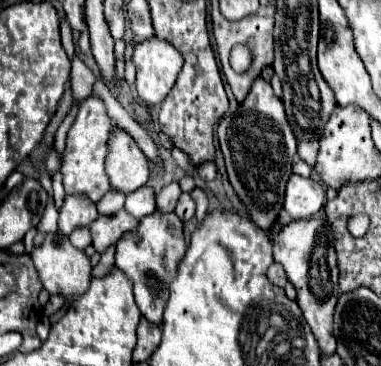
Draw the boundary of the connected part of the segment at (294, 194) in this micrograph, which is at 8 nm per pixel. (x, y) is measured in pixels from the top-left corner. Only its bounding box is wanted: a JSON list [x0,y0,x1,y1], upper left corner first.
[283,174,327,220]

